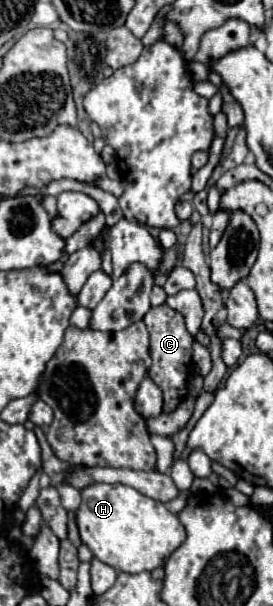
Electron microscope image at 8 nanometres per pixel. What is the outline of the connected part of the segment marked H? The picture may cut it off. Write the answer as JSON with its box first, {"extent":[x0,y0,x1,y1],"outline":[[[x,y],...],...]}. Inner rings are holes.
{"extent":[75,482,185,574],"outline":[[[97,482],[81,490],[81,506],[75,518],[81,542],[93,552],[93,556],[127,574],[151,572],[163,566],[169,554],[185,540],[183,524],[163,502],[125,484]]]}

